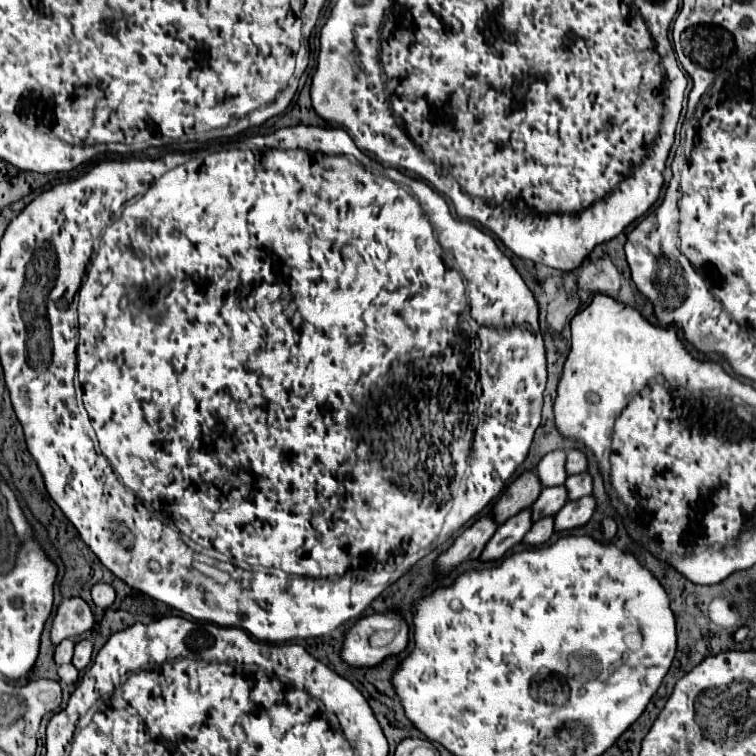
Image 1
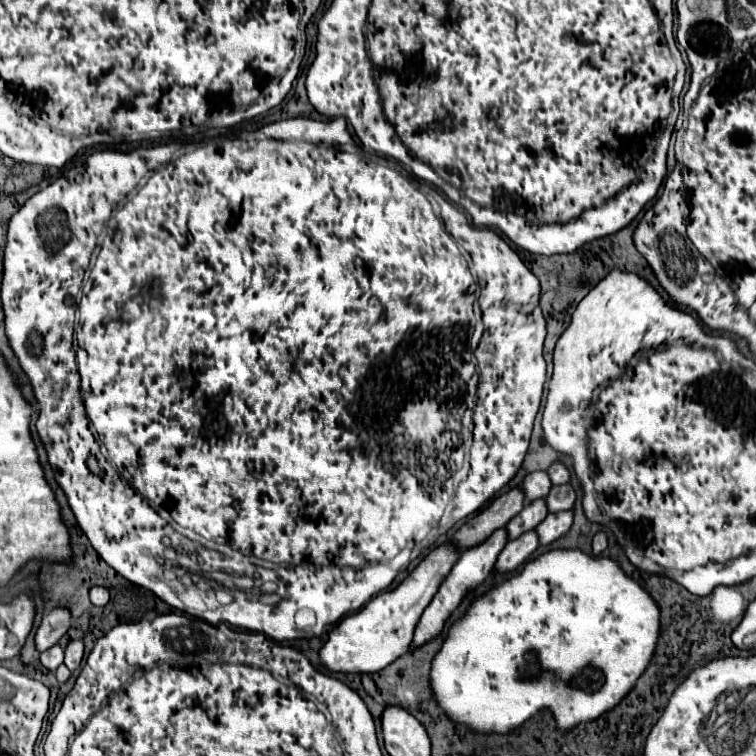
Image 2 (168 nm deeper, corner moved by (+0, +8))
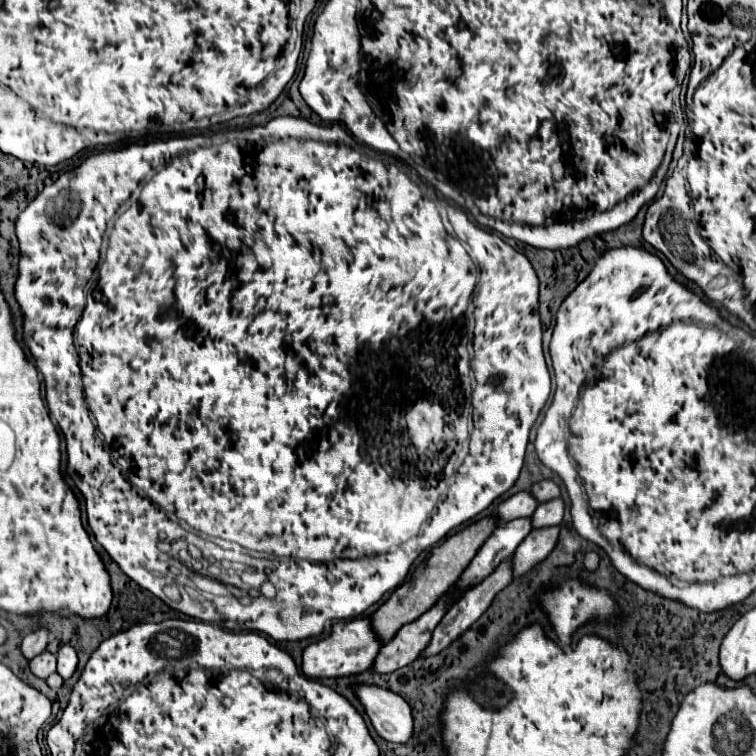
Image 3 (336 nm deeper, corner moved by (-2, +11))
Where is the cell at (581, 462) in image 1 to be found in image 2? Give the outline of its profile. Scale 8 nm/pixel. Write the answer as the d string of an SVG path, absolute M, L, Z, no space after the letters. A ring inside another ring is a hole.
M554 461L548 467L548 475L552 479L552 485L562 485L562 483L570 481L570 469L562 461Z

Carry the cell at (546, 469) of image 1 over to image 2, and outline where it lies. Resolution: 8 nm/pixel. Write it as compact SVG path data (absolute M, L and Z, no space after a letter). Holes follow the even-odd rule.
M532 471L532 473L526 475L522 487L524 487L528 501L534 501L538 497L546 497L552 483L550 483L550 477L548 477L546 471Z

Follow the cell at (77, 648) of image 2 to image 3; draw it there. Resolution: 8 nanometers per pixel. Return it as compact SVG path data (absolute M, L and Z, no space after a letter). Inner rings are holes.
M68 644L60 646L60 650L58 650L58 654L56 654L56 660L58 660L56 672L58 672L64 680L68 680L68 678L74 674L76 664L78 664L78 656L76 656L74 648L68 646Z

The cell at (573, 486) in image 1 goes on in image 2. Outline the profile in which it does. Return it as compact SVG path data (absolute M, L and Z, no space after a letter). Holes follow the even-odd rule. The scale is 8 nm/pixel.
M564 483L564 485L554 485L546 497L548 501L548 509L554 513L554 511L566 511L566 509L572 509L574 507L574 501L576 501L576 491L570 483Z

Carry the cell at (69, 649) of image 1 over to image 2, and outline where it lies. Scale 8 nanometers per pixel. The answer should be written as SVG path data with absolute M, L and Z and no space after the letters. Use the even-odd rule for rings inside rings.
M52 645L46 653L42 653L40 655L40 663L46 667L46 669L50 669L50 671L56 671L56 667L60 665L64 661L64 649L62 649L62 645Z

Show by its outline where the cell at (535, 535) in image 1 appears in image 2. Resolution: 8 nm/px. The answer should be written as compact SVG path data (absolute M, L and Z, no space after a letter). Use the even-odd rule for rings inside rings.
M534 529L522 533L520 537L506 543L502 553L498 555L496 569L498 571L514 571L536 551L536 547L538 547L538 533Z

